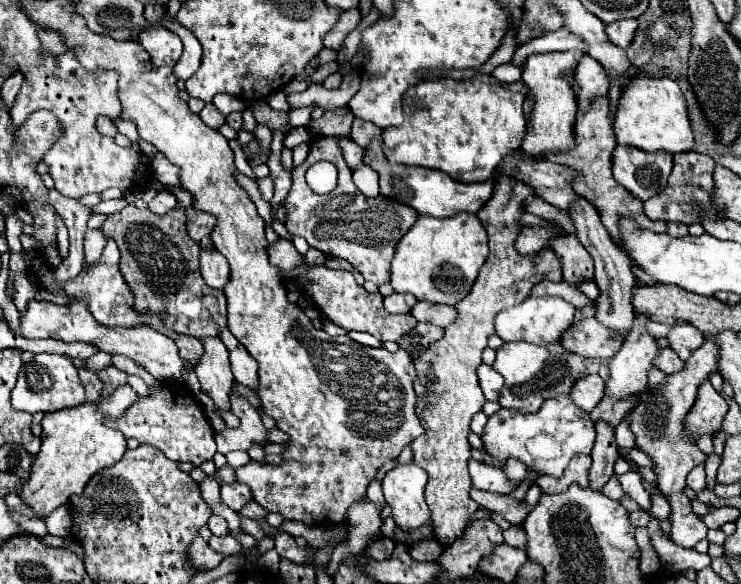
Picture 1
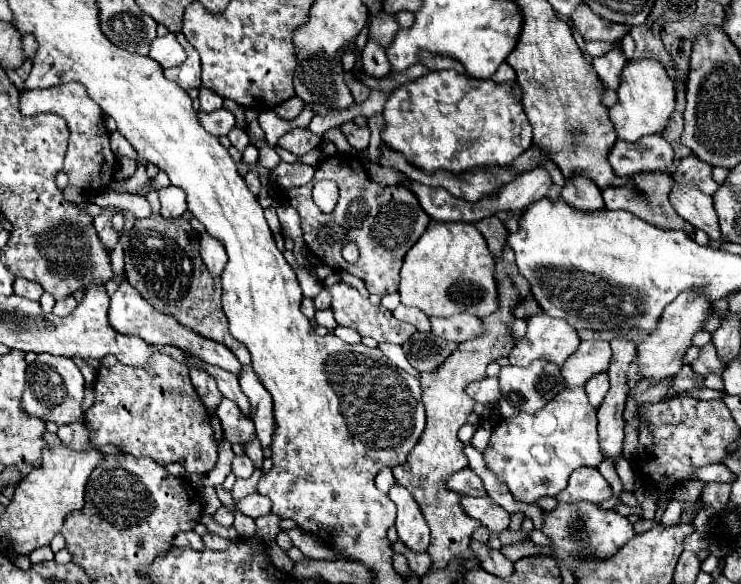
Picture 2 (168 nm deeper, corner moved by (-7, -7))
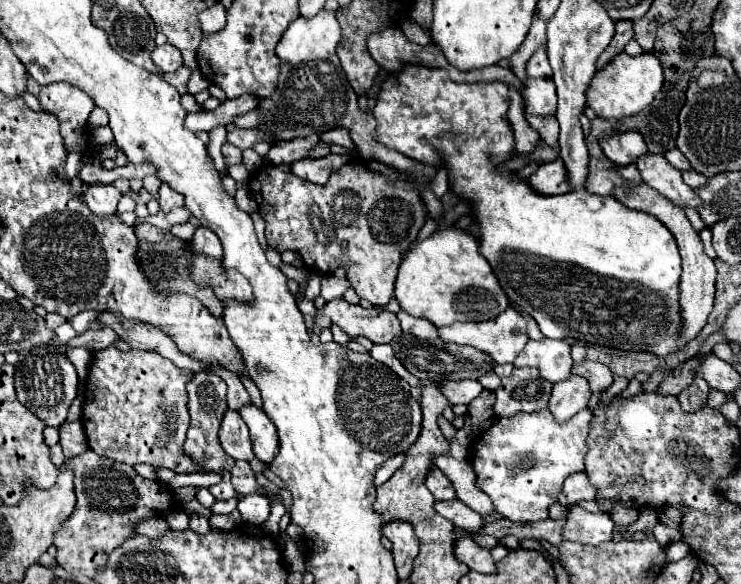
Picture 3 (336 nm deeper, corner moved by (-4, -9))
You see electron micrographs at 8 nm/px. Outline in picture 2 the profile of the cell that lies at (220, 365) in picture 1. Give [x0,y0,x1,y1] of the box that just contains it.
[217,398,255,444]

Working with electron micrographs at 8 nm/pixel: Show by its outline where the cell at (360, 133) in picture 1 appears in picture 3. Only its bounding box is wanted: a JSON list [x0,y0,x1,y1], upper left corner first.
[320,130,354,148]

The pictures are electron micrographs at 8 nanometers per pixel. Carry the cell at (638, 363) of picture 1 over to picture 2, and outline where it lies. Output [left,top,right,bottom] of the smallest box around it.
[637,292,709,382]

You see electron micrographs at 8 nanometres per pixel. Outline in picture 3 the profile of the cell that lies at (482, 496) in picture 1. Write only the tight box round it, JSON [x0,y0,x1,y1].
[434,500,484,532]

